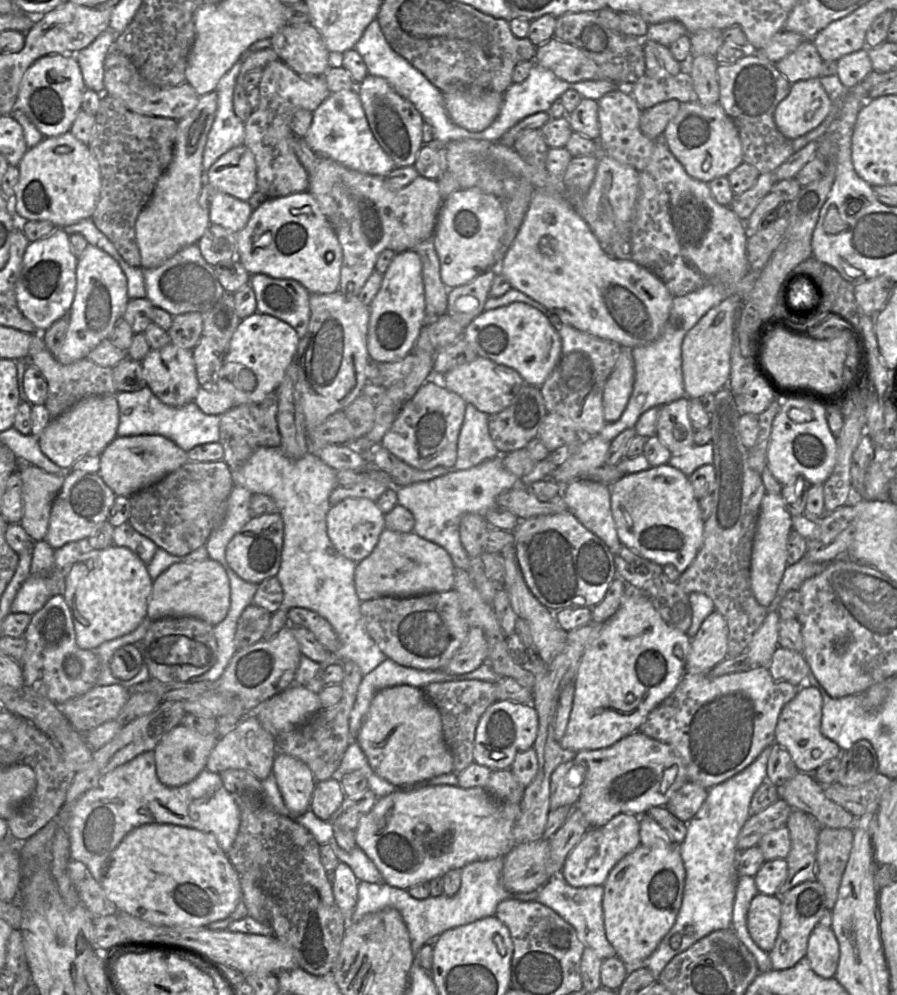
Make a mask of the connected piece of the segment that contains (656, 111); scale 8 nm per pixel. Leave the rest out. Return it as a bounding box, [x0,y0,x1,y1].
[640,100,680,141]

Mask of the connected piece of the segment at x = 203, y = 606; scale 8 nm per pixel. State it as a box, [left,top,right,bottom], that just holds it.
[147,558,230,626]

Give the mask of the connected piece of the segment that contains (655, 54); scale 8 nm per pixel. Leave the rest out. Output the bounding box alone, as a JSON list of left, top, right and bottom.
[644,39,683,78]

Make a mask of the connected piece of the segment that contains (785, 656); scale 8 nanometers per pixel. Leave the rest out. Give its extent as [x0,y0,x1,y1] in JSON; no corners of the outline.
[768,646,809,687]

